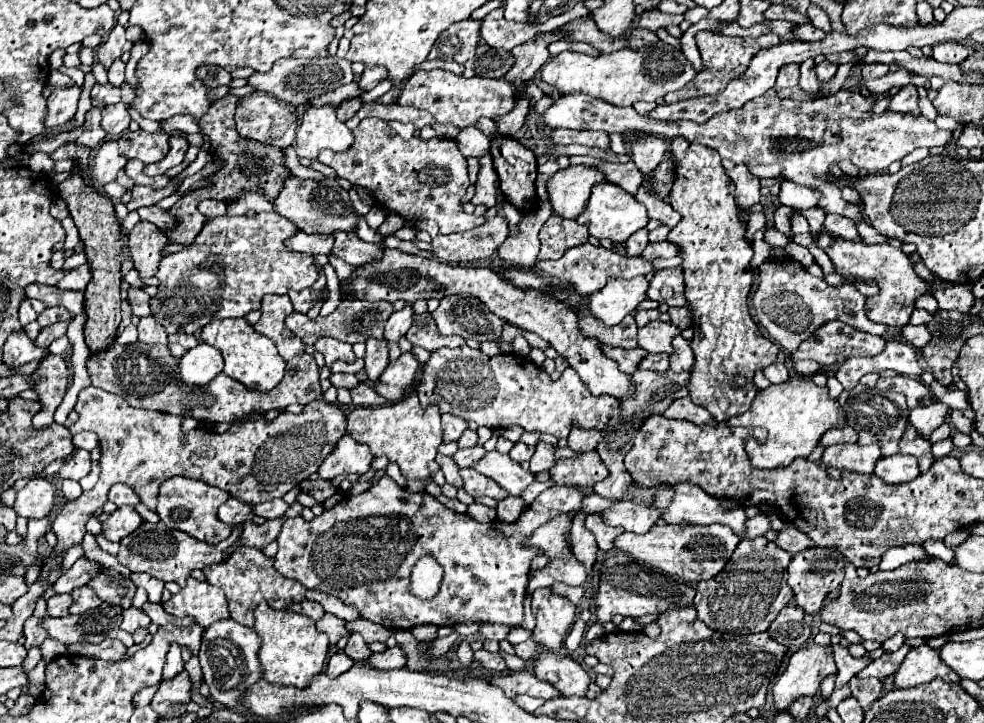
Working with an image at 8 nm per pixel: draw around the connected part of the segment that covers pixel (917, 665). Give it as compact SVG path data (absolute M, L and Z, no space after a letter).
M920 645L906 655L904 663L894 675L894 685L916 687L922 683L930 683L936 677L948 683L960 683L960 675L956 675L956 671L952 671L946 663L942 663L940 649L934 649L930 645Z

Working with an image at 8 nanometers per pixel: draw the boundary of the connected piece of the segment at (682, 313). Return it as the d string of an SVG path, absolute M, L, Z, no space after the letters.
M688 305L684 307L670 307L670 317L672 317L672 323L680 329L686 329L686 327L692 327L692 311L688 311Z

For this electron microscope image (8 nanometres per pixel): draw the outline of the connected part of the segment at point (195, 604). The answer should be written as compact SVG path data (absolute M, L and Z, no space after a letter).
M192 577L188 579L186 587L172 595L170 601L162 603L162 607L174 617L192 617L204 629L220 619L230 619L224 593L214 585L206 581L200 583Z

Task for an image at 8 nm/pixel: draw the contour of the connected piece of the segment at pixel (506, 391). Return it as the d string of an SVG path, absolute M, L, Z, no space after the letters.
M458 347L458 349L440 349L430 355L430 359L422 367L422 377L418 381L418 397L420 403L426 407L428 403L434 403L440 407L442 413L452 413L456 417L462 417L466 421L476 421L478 425L490 427L490 429L504 429L510 425L520 425L524 431L538 431L538 433L550 433L554 437L566 439L572 421L578 423L582 429L604 429L610 417L618 415L618 399L612 399L608 395L594 397L588 387L580 381L576 371L568 367L560 379L552 381L550 375L536 367L532 361L520 355L512 353L500 353L494 357L484 355L480 349L470 347Z

